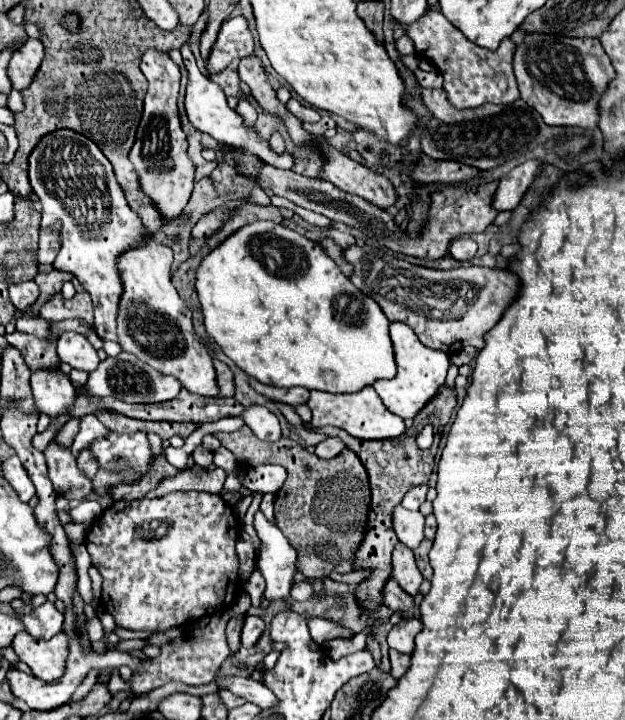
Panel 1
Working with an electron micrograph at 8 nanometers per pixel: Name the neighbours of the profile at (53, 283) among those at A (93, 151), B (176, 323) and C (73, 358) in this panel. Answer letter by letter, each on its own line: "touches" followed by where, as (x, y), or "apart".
A: touches (64, 272)
B: apart
C: apart

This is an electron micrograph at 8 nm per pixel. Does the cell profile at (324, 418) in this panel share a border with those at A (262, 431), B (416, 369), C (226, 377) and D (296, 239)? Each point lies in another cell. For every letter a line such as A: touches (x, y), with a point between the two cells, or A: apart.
A: apart
B: touches (385, 405)
C: apart
D: touches (341, 393)

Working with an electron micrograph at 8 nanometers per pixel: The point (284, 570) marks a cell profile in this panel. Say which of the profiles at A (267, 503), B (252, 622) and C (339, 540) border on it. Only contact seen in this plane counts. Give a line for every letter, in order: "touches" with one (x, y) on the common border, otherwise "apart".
A: touches (266, 517)
B: apart
C: touches (289, 543)

